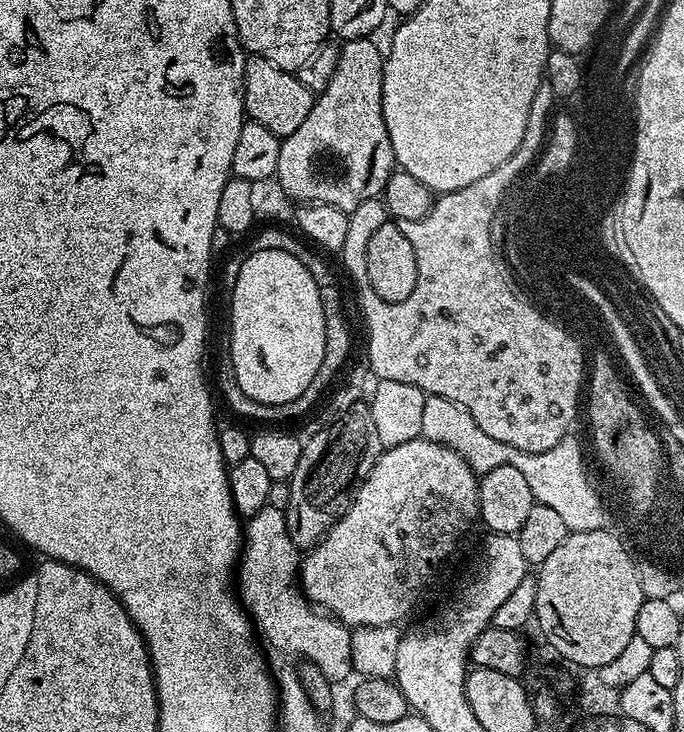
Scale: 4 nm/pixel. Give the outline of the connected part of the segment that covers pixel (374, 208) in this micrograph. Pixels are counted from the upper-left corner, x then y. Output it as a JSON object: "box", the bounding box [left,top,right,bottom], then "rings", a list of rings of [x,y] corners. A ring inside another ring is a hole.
{"box":[342,82,586,454],"rings":[[[546,82],[538,86],[534,94],[534,102],[530,102],[530,114],[526,122],[526,130],[522,134],[522,142],[518,150],[502,166],[490,170],[486,178],[478,178],[478,182],[470,182],[470,186],[462,186],[453,192],[445,192],[433,203],[432,209],[421,220],[398,220],[388,215],[387,208],[379,199],[373,198],[362,202],[352,209],[348,217],[346,242],[342,249],[344,264],[356,283],[356,292],[360,295],[360,308],[364,311],[364,324],[368,327],[368,361],[367,367],[377,381],[389,379],[395,382],[406,382],[416,386],[427,396],[449,399],[469,412],[470,417],[478,424],[484,434],[494,438],[496,442],[509,443],[517,450],[528,451],[530,454],[540,454],[551,450],[562,442],[562,438],[573,431],[572,423],[576,420],[576,411],[582,408],[582,389],[586,384],[586,356],[576,345],[576,340],[564,328],[559,328],[552,320],[547,320],[538,309],[524,300],[519,300],[512,293],[510,285],[504,281],[500,268],[496,265],[496,252],[492,249],[492,236],[494,230],[488,225],[492,220],[492,208],[496,208],[496,200],[500,200],[500,192],[504,192],[504,185],[508,180],[513,181],[514,176],[523,177],[533,167],[534,161],[540,156],[545,146],[546,133],[550,128],[550,117],[553,115],[552,87]]]}

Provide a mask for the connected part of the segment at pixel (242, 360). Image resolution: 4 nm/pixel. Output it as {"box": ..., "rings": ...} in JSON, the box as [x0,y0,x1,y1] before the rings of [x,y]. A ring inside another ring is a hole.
{"box":[228,247,326,403],"rings":[[[257,247],[253,251],[243,257],[230,301],[232,337],[228,340],[228,348],[232,351],[232,373],[237,378],[239,393],[254,403],[293,403],[314,381],[326,349],[326,322],[320,285],[294,254],[280,248]]]}

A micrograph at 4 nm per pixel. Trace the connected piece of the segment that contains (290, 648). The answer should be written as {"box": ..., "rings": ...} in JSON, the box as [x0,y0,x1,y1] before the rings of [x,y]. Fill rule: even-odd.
{"box":[234,504,354,681],"rings":[[[267,504],[258,514],[247,517],[242,532],[242,551],[234,576],[235,583],[240,583],[238,599],[250,613],[255,631],[269,653],[301,656],[301,661],[311,661],[330,681],[344,680],[354,672],[351,664],[353,629],[310,603],[300,586],[301,563],[301,553],[286,530],[284,510]]]}

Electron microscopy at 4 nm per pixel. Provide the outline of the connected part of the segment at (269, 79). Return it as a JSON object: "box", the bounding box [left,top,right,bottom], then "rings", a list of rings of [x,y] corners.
{"box":[242,55,314,138],"rings":[[[253,55],[244,61],[242,91],[247,119],[258,122],[258,126],[266,126],[270,134],[281,138],[294,134],[294,130],[306,122],[306,114],[310,114],[314,99],[314,93],[302,86],[295,74],[266,62],[266,58]]]}

